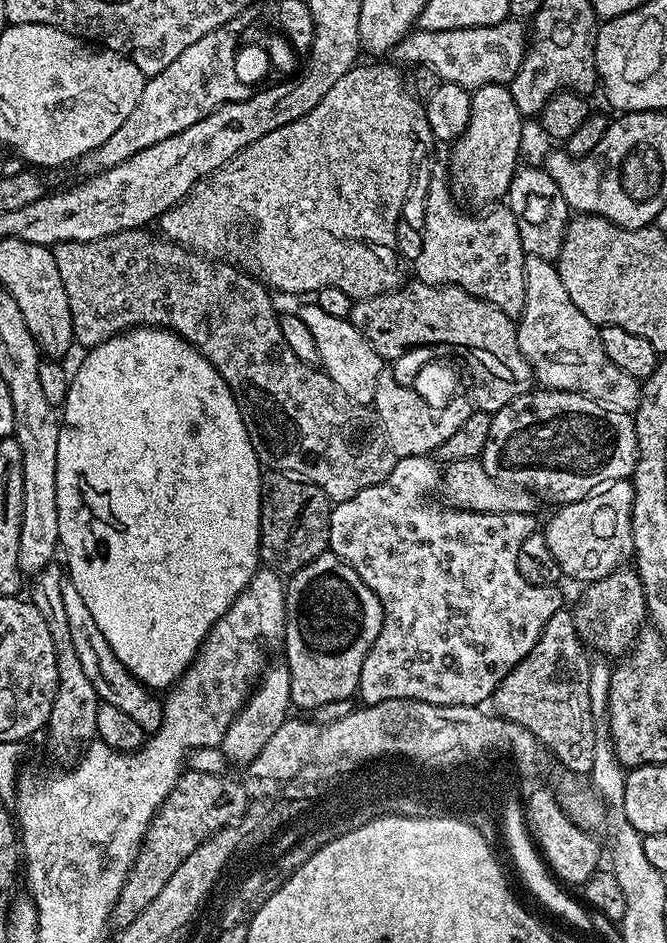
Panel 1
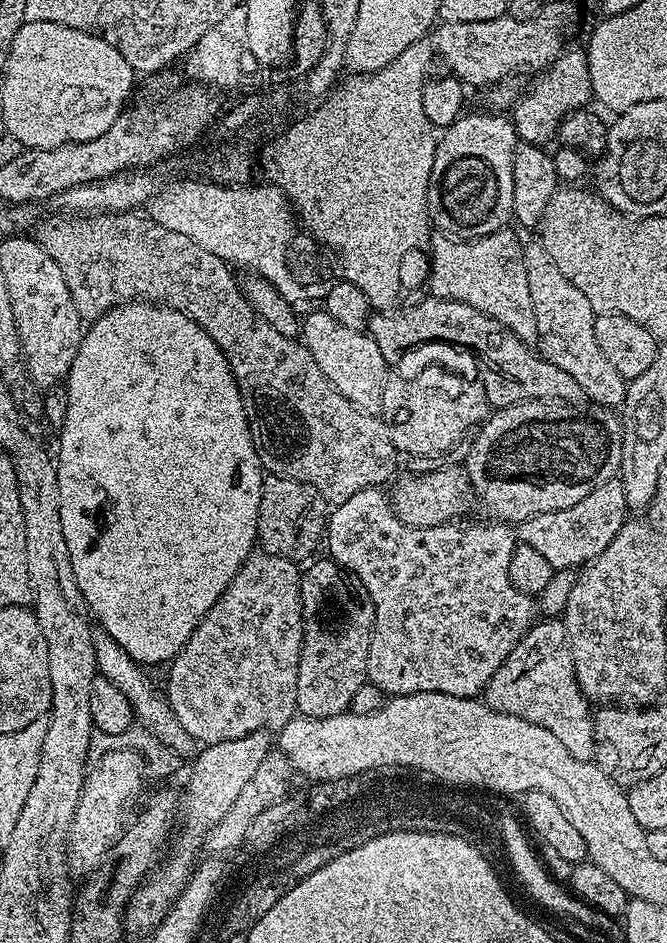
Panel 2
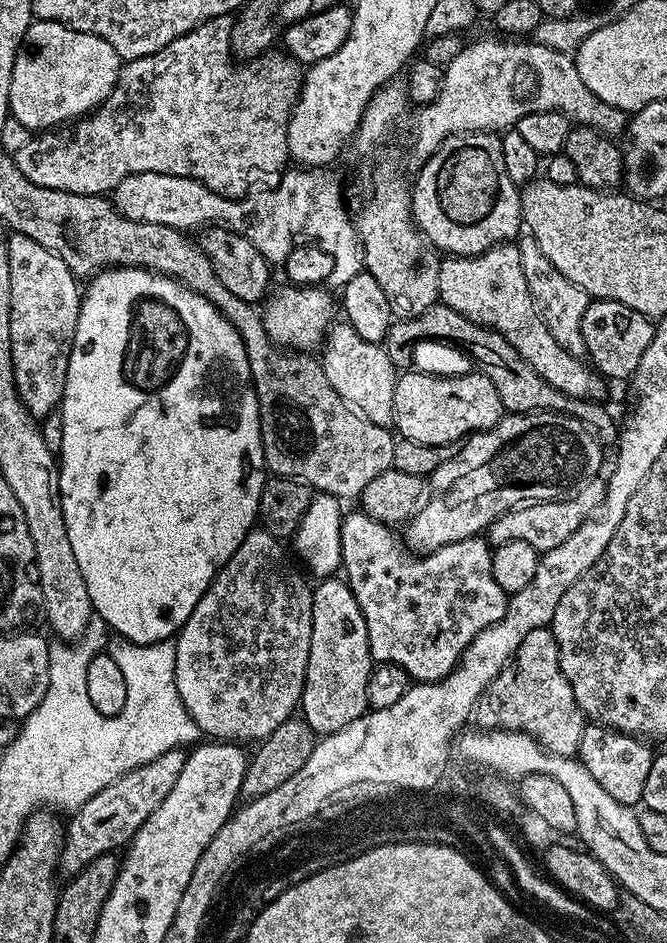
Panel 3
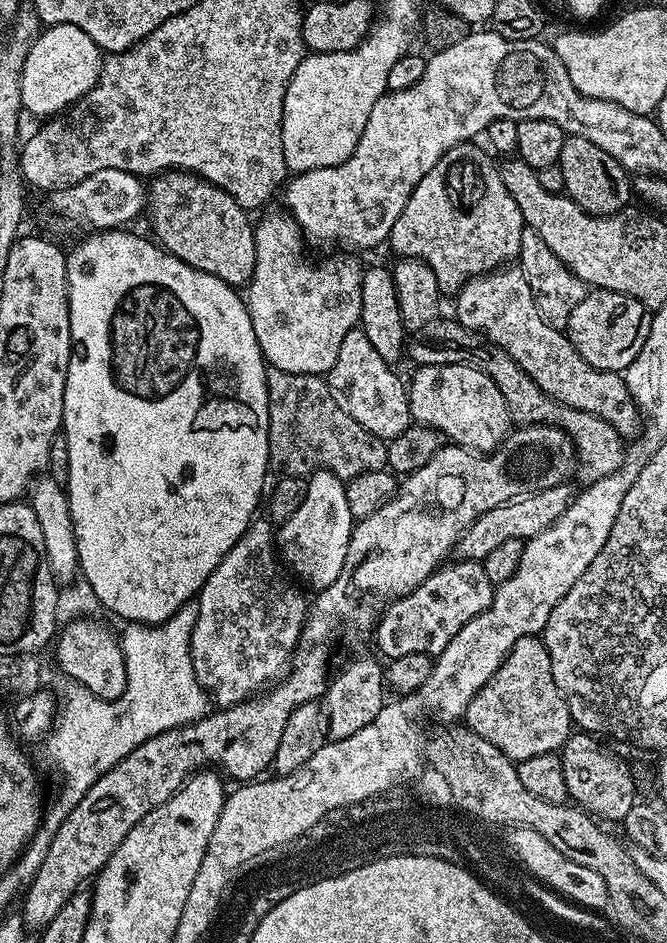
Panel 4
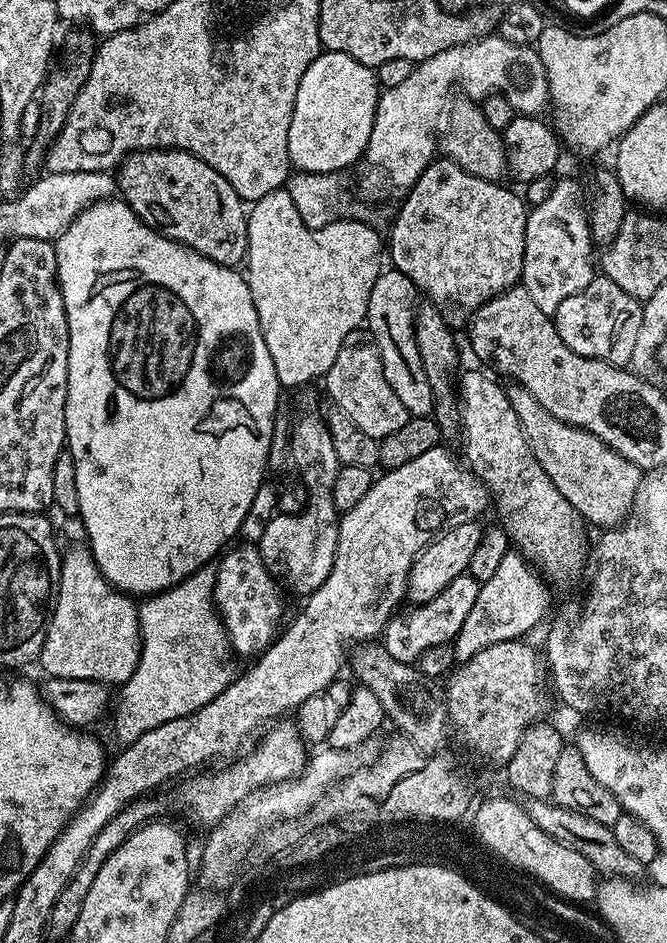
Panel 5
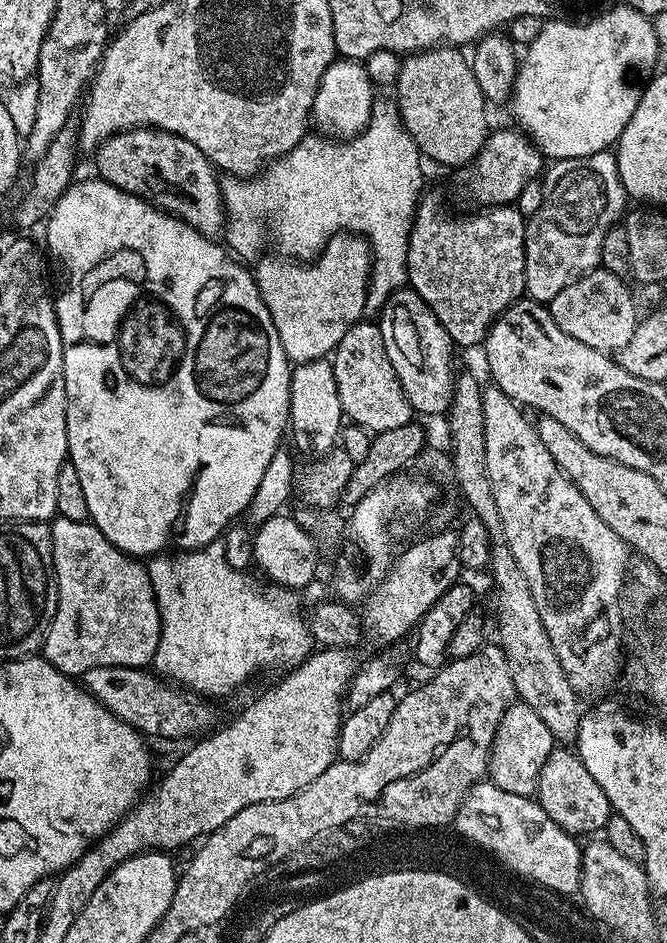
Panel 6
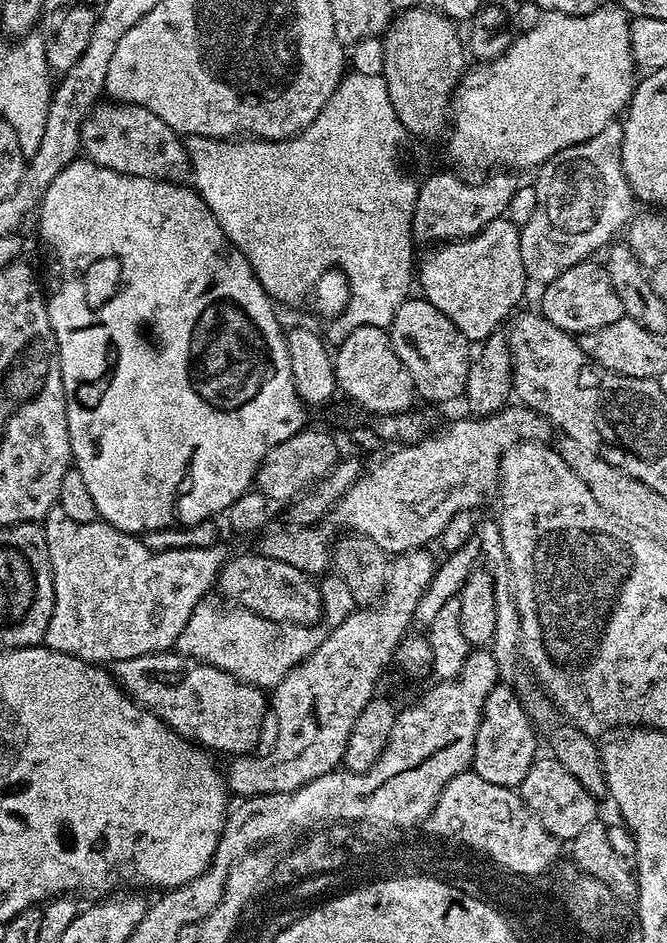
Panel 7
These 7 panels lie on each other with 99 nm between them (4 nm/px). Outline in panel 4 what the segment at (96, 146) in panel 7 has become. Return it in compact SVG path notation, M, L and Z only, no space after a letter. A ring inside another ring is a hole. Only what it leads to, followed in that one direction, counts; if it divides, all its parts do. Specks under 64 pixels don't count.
M173 170L159 173L146 191L146 212L152 215L155 239L161 248L192 268L222 278L227 284L244 286L249 283L255 268L254 224L248 221L249 213L238 206L226 190L192 172Z

